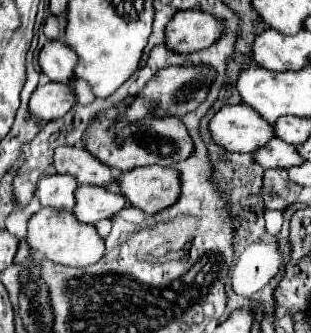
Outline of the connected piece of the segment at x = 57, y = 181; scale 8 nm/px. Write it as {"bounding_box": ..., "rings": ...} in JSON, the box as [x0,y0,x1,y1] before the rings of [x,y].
{"bounding_box":[34,175,76,211],"rings":[[[46,175],[36,183],[34,195],[44,207],[54,207],[58,211],[72,211],[74,209],[74,191],[76,179],[68,175]]]}

